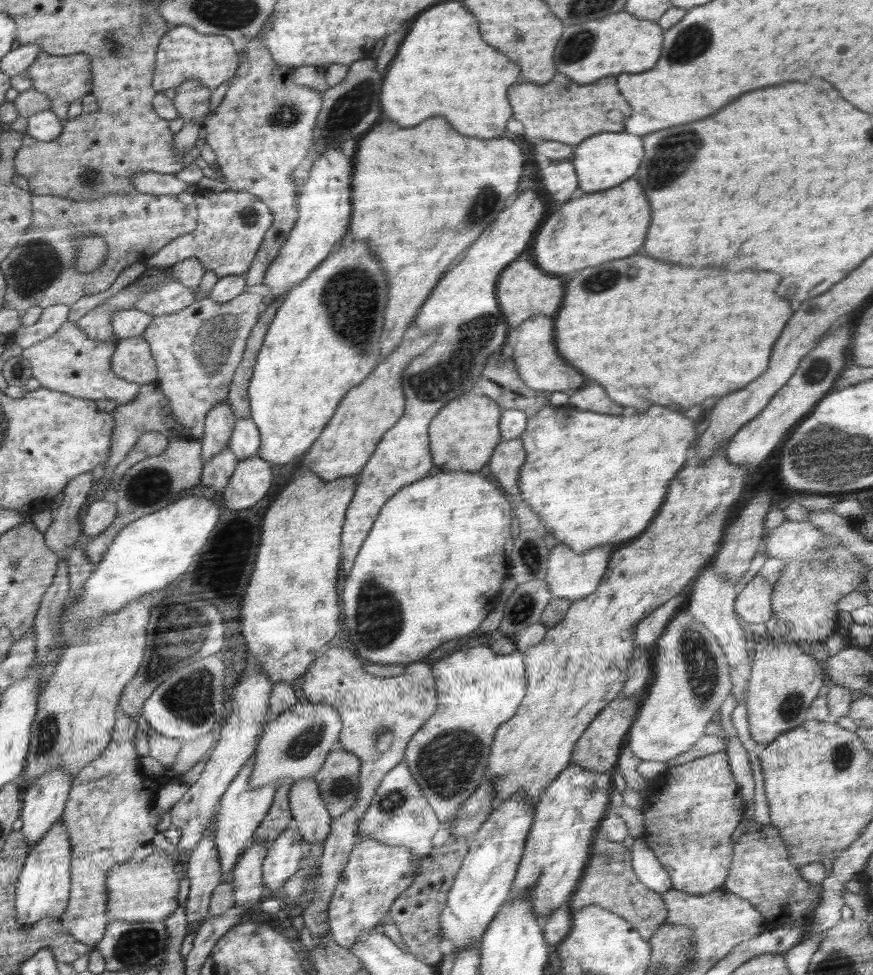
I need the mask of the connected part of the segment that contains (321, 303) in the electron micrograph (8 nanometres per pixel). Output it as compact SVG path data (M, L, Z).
M354 239L348 246L332 252L302 284L286 294L265 334L250 380L248 400L250 417L261 439L257 455L273 462L274 467L288 464L313 446L312 442L320 437L338 411L340 402L379 366L376 358L381 353L378 346L381 338L378 336L383 330L388 298L383 266L376 262L376 254L370 254L374 250L368 244Z

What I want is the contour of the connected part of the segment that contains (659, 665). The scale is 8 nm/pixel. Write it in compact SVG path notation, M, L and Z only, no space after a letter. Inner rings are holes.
M678 610L673 619L667 624L665 631L653 646L653 666L655 671L654 683L650 686L648 696L641 700L636 720L629 728L626 741L634 756L641 760L669 762L686 752L694 742L705 735L706 727L712 716L719 712L730 695L732 682L728 674L729 665L724 652L718 645L717 638L704 624L700 624L686 610Z

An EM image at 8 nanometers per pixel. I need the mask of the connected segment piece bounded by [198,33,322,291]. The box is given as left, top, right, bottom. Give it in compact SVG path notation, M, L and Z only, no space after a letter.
M260 33L250 44L248 44L243 55L239 55L239 65L232 79L232 84L228 87L221 105L215 113L208 118L203 127L206 131L206 143L214 151L216 164L220 166L218 179L202 177L198 183L199 188L210 189L212 191L248 191L255 194L259 199L268 202L272 206L273 214L276 214L276 226L272 230L268 229L268 242L264 242L264 250L260 250L260 258L256 258L256 266L251 266L243 276L246 279L245 290L263 284L267 270L270 268L275 258L279 256L280 249L287 241L288 235L294 229L294 222L298 221L298 212L294 198L298 186L294 184L291 174L298 168L302 159L306 157L313 145L314 129L317 123L317 116L322 108L321 93L298 85L292 81L294 70L283 67L275 63L270 51L267 49Z

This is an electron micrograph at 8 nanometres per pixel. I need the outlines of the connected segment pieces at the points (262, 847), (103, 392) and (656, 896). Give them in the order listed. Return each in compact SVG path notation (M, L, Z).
M253 842L234 866L229 881L234 890L234 908L251 910L258 907L262 896L262 866L269 847L266 842Z
M66 321L52 336L37 342L34 346L25 348L21 355L32 364L33 376L36 380L40 381L41 387L47 387L49 390L56 390L72 397L92 401L109 399L121 405L134 402L139 397L140 385L114 376L111 367L111 358L116 347L116 342L91 339L90 335L78 325L78 321Z
M599 831L593 840L589 863L570 896L569 908L572 912L592 905L604 908L630 922L640 936L648 941L658 926L666 921L667 908L661 893L652 891L639 882L631 866L632 858L630 849L626 849L622 843L608 841Z

